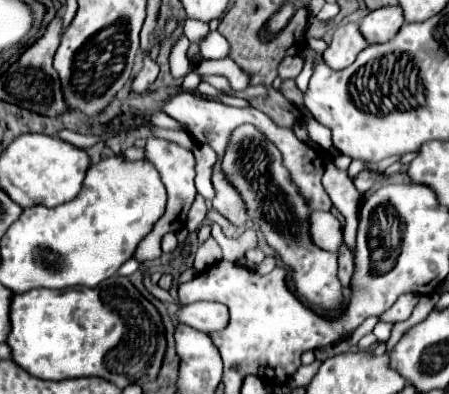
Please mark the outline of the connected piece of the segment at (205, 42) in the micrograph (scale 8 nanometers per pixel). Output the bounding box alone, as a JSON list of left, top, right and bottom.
[198,31,228,59]

